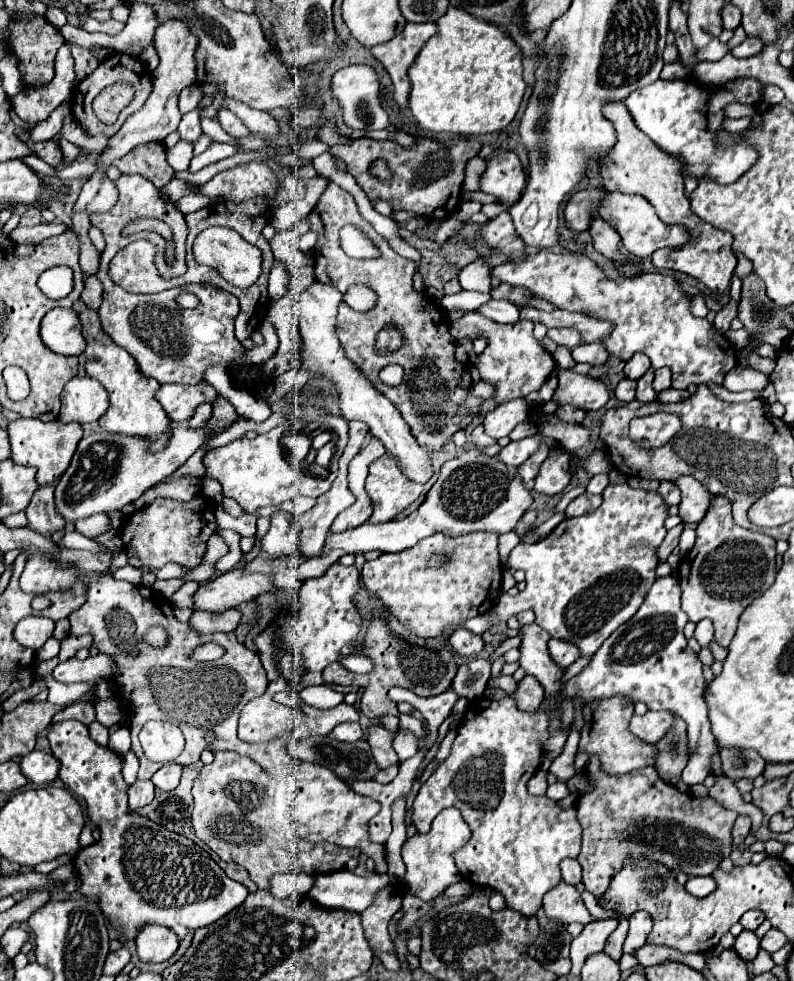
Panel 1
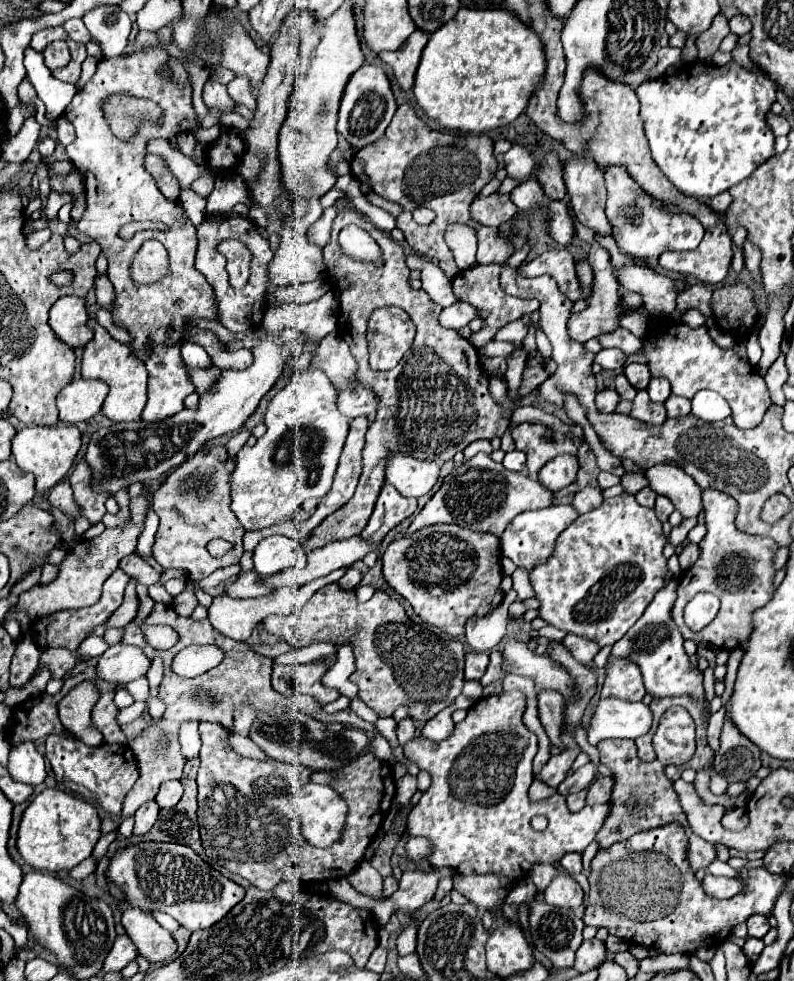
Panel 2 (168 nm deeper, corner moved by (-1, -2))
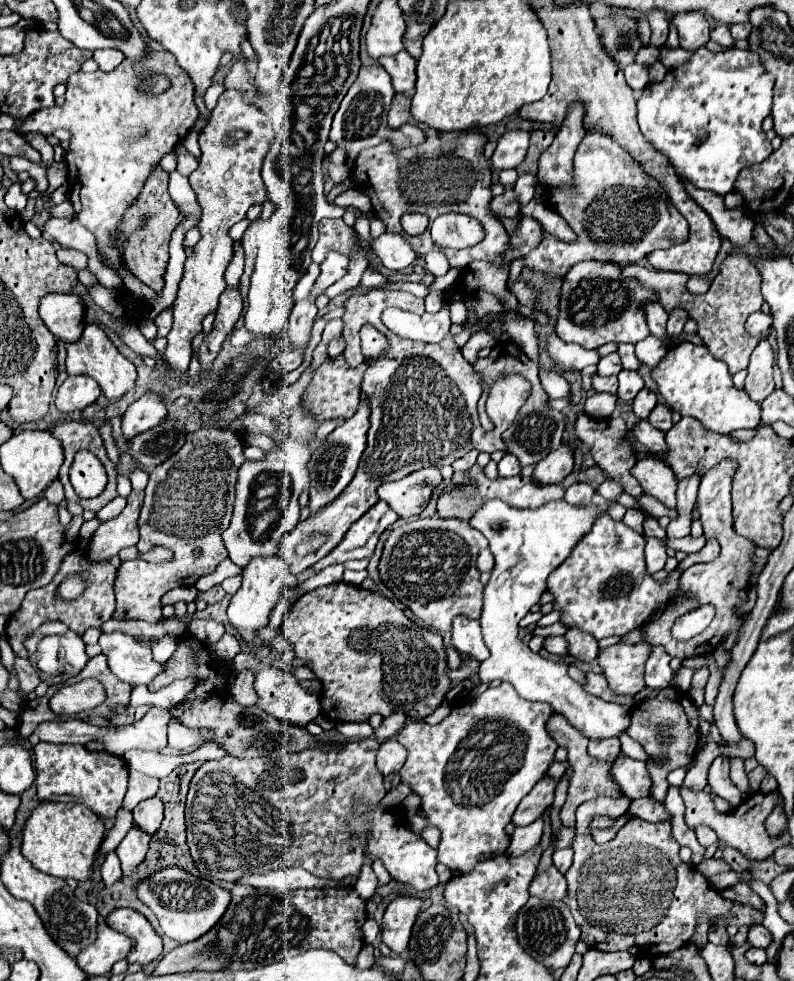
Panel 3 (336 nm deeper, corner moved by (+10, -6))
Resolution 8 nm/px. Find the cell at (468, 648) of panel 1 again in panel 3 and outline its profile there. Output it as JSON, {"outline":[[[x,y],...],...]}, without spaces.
{"outline":[[[455,616],[453,620],[453,648],[459,652],[459,654],[465,654],[465,656],[471,656],[479,662],[487,660],[489,656],[489,650],[483,642],[483,636],[481,636],[481,626],[479,626],[479,620],[471,620],[467,616]]]}

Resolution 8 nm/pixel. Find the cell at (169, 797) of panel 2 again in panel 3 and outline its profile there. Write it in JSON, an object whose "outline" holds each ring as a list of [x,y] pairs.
{"outline":[[[157,796],[147,798],[133,808],[135,826],[143,828],[143,832],[147,832],[149,836],[153,836],[159,830],[161,820],[163,820],[163,804]]]}

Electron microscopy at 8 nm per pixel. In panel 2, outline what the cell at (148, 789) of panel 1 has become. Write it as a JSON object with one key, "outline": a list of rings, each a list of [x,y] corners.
{"outline":[[[150,800],[150,802],[142,804],[136,810],[136,814],[134,814],[134,822],[136,822],[134,824],[134,834],[148,832],[154,826],[156,818],[158,818],[158,804],[156,804],[156,800]]]}

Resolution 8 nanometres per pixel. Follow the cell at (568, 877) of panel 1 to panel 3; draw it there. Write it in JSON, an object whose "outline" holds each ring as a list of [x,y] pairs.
{"outline":[[[561,848],[561,850],[553,852],[553,864],[557,866],[557,870],[561,874],[565,874],[569,870],[571,860],[573,860],[573,848]]]}

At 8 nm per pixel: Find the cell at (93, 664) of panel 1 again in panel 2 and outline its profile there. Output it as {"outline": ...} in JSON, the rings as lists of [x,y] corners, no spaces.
{"outline":[[[114,644],[110,646],[96,664],[96,678],[126,684],[130,680],[142,678],[150,668],[150,660],[144,656],[140,648]]]}

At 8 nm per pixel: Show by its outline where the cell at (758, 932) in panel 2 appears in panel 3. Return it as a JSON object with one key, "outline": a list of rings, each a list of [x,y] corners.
{"outline":[[[753,924],[751,930],[749,930],[749,942],[751,946],[757,946],[757,948],[767,948],[771,942],[773,942],[773,936],[767,928],[763,928],[761,924]]]}

